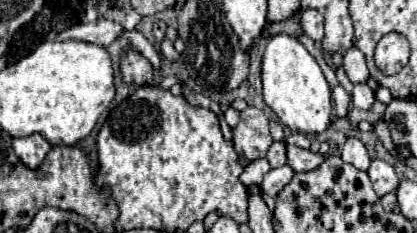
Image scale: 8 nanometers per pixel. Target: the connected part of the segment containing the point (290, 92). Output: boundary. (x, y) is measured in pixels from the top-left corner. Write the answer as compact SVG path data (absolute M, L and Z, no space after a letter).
M278 33L272 37L262 59L262 85L266 105L278 115L280 123L290 127L292 131L318 135L332 123L332 89L316 59L296 37L286 33Z

